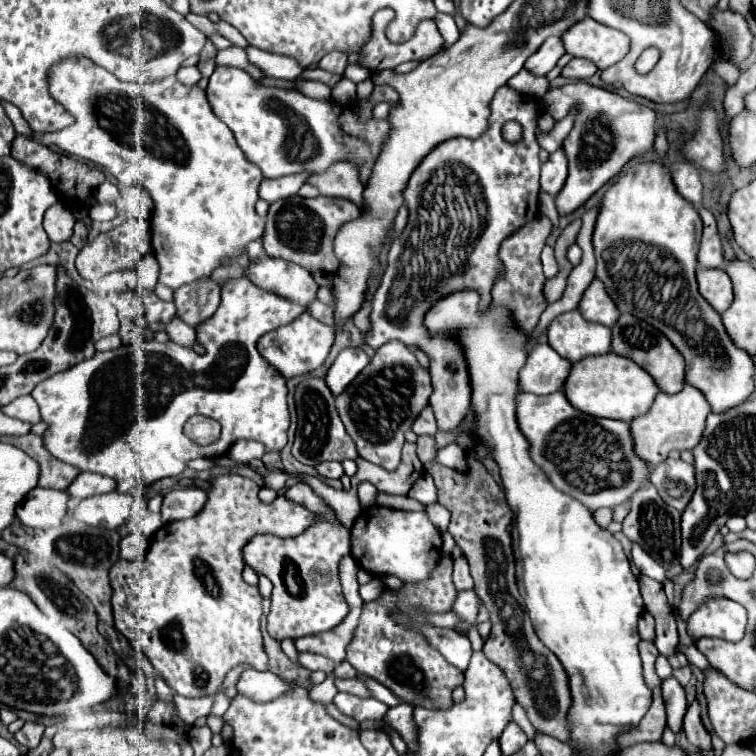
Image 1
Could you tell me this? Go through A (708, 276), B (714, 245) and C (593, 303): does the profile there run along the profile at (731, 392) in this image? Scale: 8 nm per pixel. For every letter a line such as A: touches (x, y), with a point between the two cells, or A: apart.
A: touches (701, 294)
B: touches (696, 257)
C: touches (607, 293)

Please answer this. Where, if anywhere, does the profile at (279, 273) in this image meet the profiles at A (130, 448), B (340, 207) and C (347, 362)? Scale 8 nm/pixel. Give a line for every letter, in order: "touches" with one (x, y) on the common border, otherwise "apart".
A: touches (275, 294)
B: touches (288, 261)
C: apart

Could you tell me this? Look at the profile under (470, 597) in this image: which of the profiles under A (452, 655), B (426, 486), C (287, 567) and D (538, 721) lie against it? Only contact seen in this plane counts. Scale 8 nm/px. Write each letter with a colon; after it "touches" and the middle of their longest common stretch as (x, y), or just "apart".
A: touches (460, 633)
B: apart
C: apart
D: touches (477, 594)

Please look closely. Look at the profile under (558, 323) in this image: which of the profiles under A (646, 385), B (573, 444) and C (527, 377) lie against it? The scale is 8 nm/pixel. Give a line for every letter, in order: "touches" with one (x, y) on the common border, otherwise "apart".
A: touches (591, 355)
B: apart
C: touches (558, 353)

